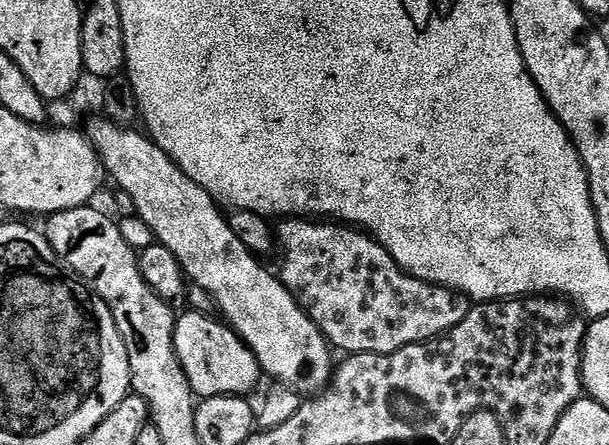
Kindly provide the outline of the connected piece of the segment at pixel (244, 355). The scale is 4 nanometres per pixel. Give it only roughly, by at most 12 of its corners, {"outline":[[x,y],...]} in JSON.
{"outline":[[204,313],[176,317],[172,343],[197,398],[248,395],[261,367]]}

